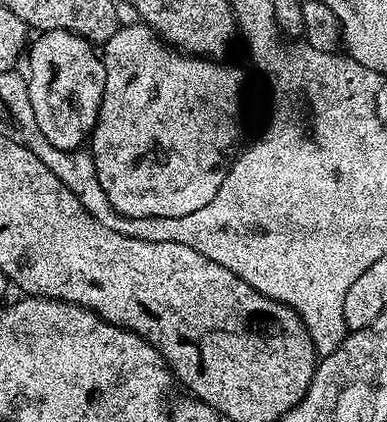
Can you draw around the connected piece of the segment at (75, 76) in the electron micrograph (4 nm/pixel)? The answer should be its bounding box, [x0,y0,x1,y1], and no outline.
[26,31,106,151]

